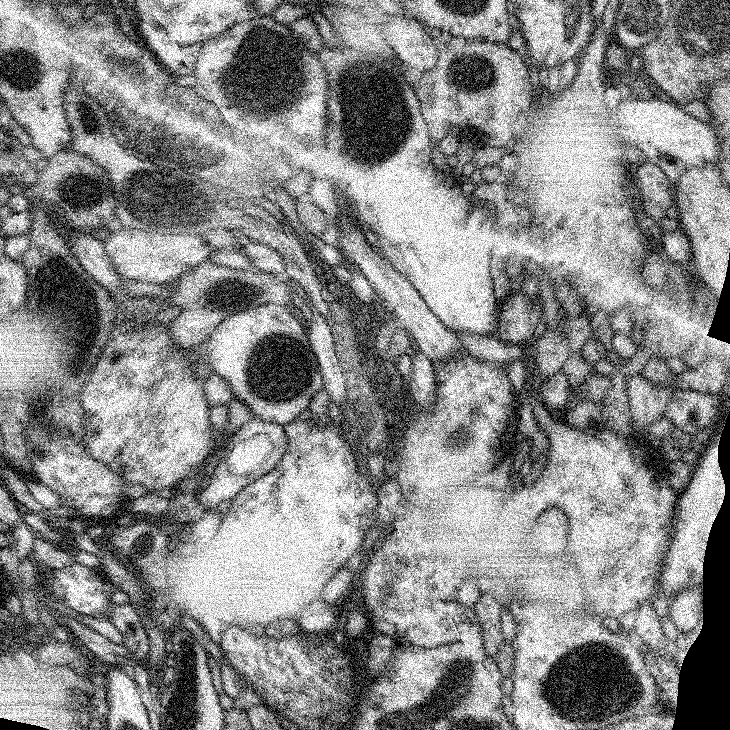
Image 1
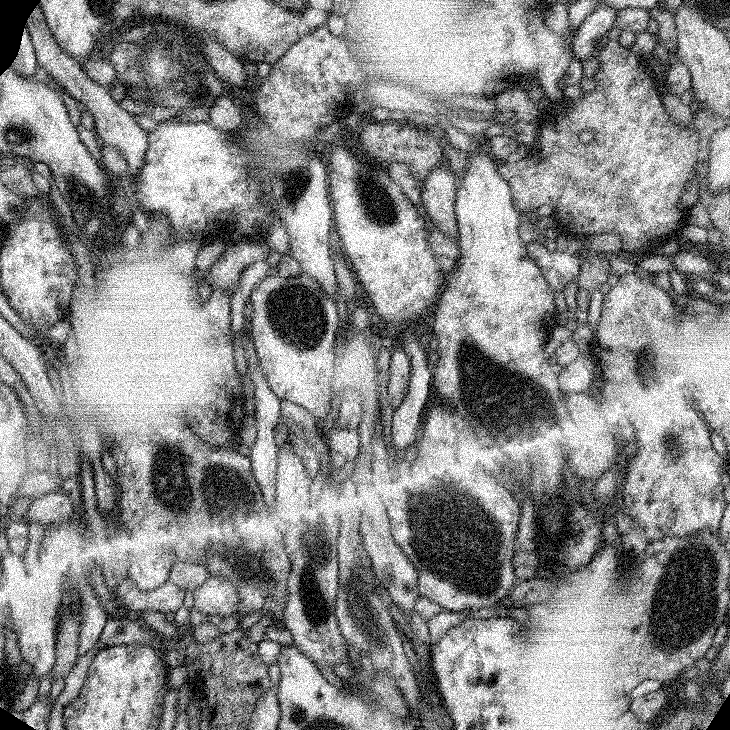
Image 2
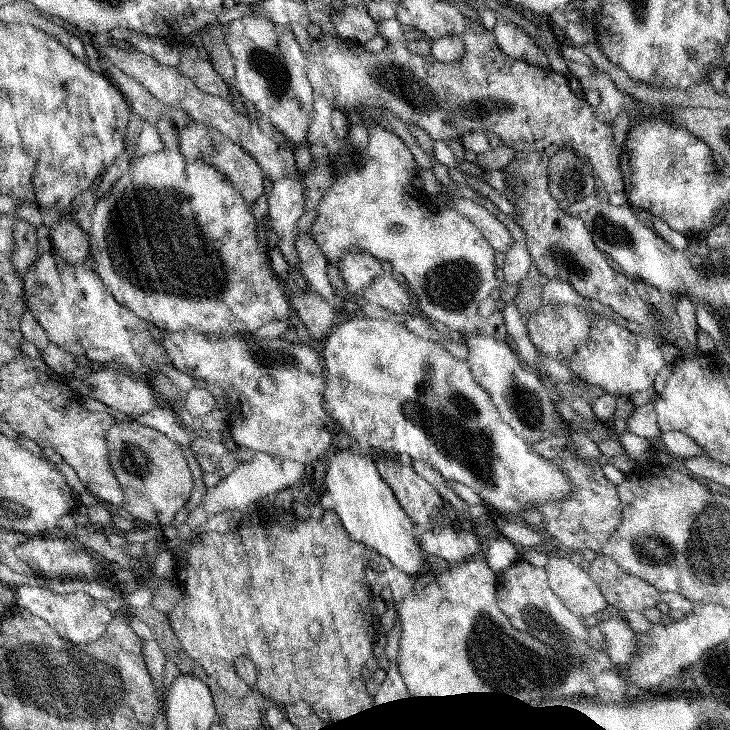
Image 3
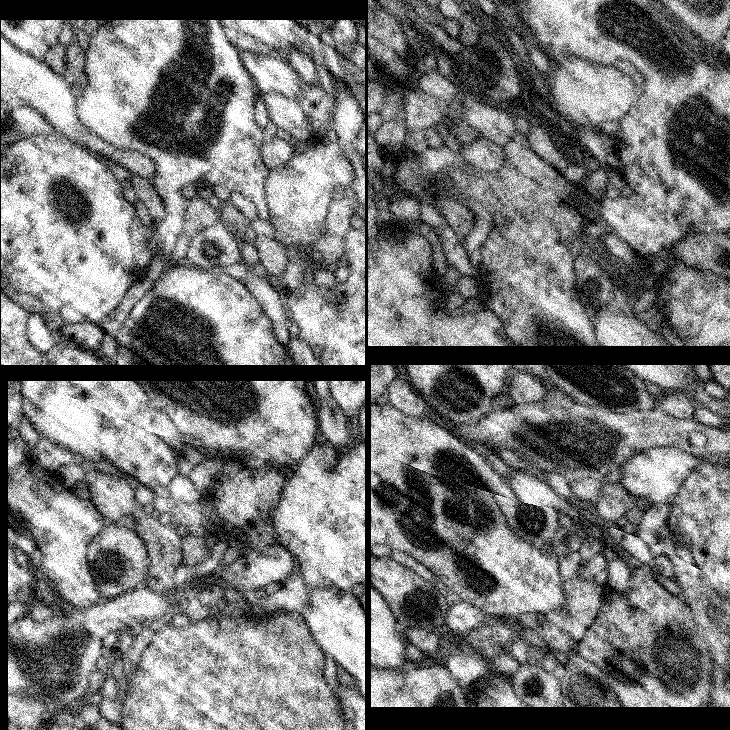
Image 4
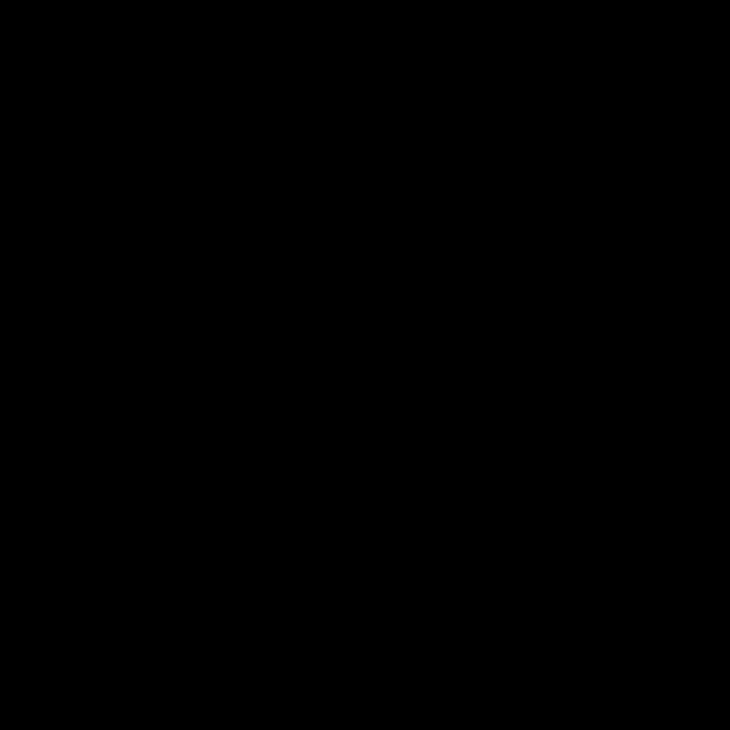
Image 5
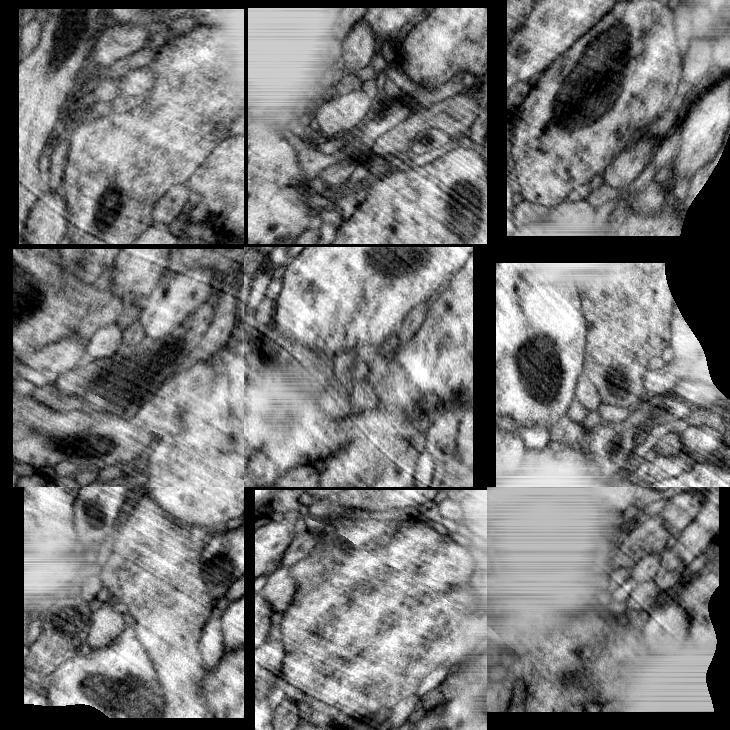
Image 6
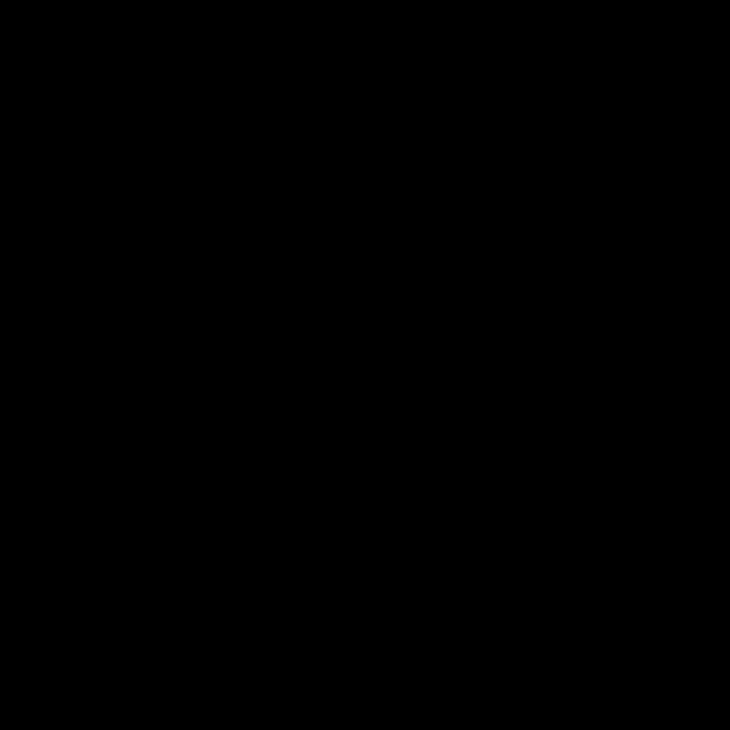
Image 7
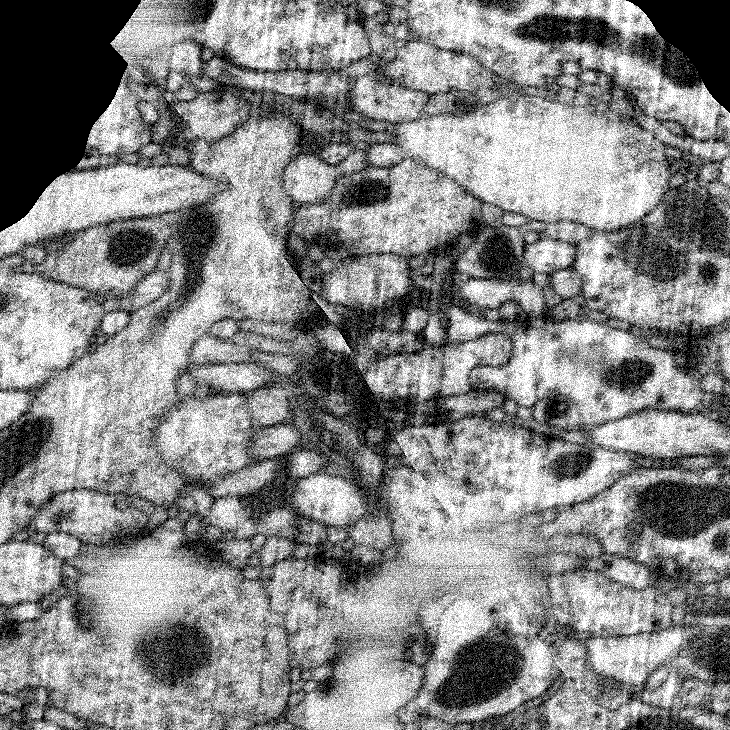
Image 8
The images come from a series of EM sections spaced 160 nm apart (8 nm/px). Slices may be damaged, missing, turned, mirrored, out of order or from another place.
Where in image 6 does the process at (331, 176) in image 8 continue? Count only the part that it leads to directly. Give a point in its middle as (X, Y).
(50, 219)

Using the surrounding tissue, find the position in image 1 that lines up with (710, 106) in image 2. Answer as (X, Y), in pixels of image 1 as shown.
(688, 210)

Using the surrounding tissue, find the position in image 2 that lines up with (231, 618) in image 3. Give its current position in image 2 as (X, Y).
(652, 184)

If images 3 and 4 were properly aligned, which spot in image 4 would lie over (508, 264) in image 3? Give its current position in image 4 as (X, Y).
(518, 369)

